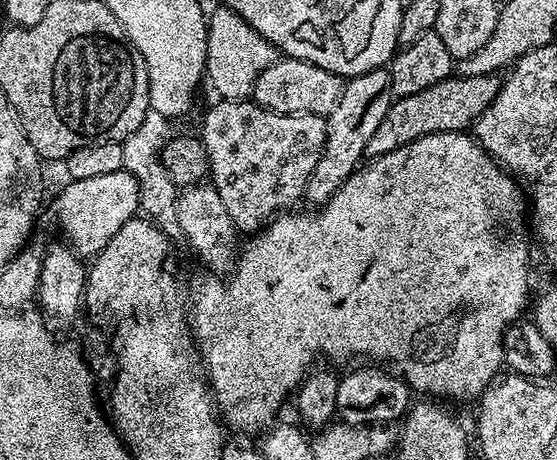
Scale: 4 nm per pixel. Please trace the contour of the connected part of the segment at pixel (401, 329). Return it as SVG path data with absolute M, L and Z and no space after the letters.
M464 131L458 133L435 133L434 135L419 137L410 143L406 143L402 147L398 147L394 151L390 151L386 155L373 157L367 163L369 164L368 166L365 164L363 167L357 168L356 172L350 174L349 177L344 180L342 187L337 191L337 193L332 196L332 198L330 198L319 211L313 212L316 213L313 217L308 213L292 213L296 211L284 211L273 217L271 221L267 222L262 231L257 231L251 234L251 236L245 240L248 242L245 243L244 247L242 245L238 256L235 258L234 266L236 265L236 270L233 271L232 278L230 278L229 281L219 281L219 279L216 278L216 275L208 275L212 277L202 278L201 281L192 289L190 329L191 332L192 329L196 332L196 341L194 337L194 345L198 350L199 360L202 362L203 368L206 370L206 381L210 386L211 396L214 398L215 404L218 406L219 412L222 414L223 424L227 426L227 428L229 425L229 427L232 428L232 431L235 431L237 434L252 435L248 433L256 433L259 429L262 429L262 431L267 430L269 426L277 420L277 418L275 419L276 412L283 407L284 400L286 400L287 397L289 400L289 398L293 396L294 390L299 386L300 382L304 380L306 374L309 372L308 364L310 364L319 353L324 357L329 357L332 361L348 361L351 357L364 357L360 359L367 359L372 363L383 363L388 367L392 367L392 364L396 364L396 366L394 366L395 372L404 378L405 384L408 385L409 390L411 390L413 394L429 393L429 395L432 396L429 398L444 399L440 397L449 397L452 401L468 401L471 397L478 396L484 388L487 390L489 386L497 380L496 372L498 372L499 369L503 370L505 368L504 332L507 331L509 325L515 325L517 321L525 316L524 308L526 308L527 305L529 308L530 305L530 293L528 297L528 245L524 242L524 233L520 229L512 230L508 225L496 225L496 209L502 208L503 205L512 205L520 197L519 191L516 190L516 185L518 186L517 178L501 168L498 162L476 142L475 136L469 135Z

